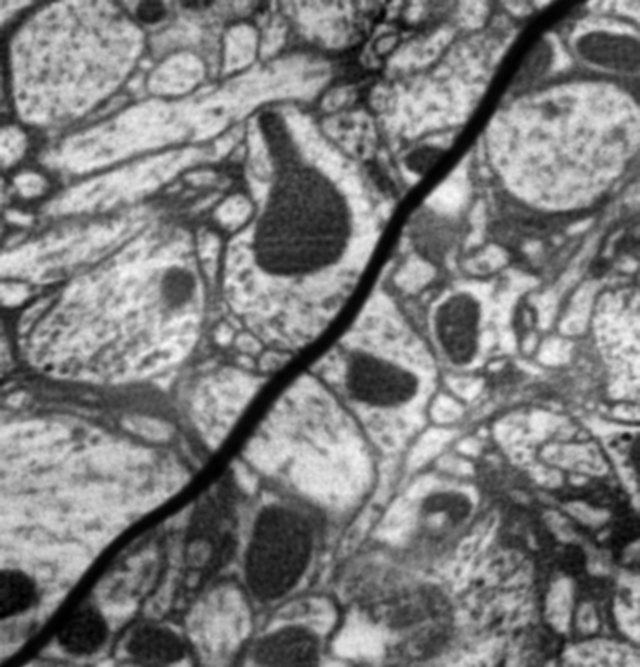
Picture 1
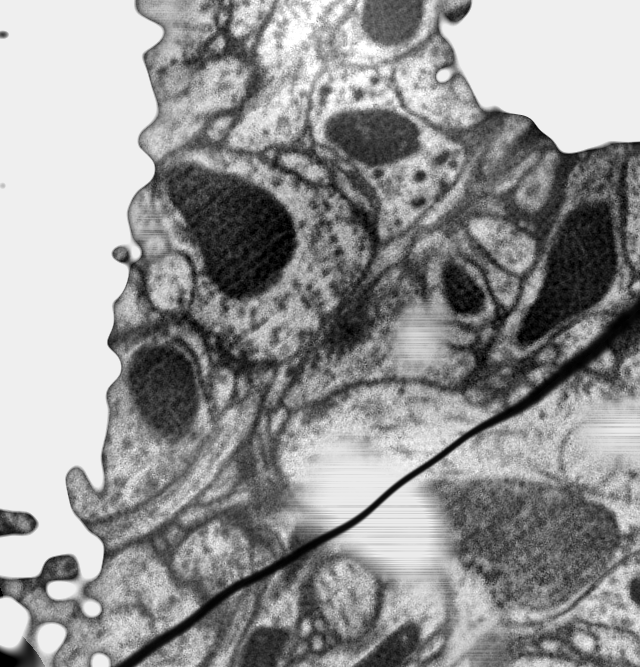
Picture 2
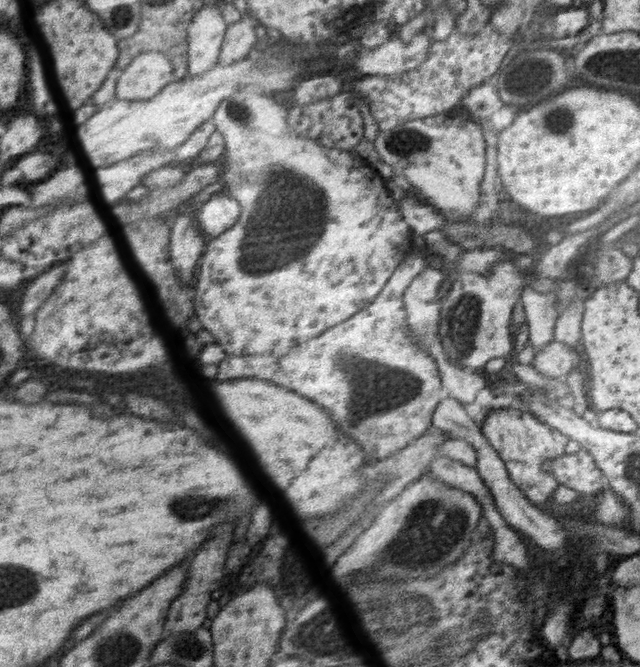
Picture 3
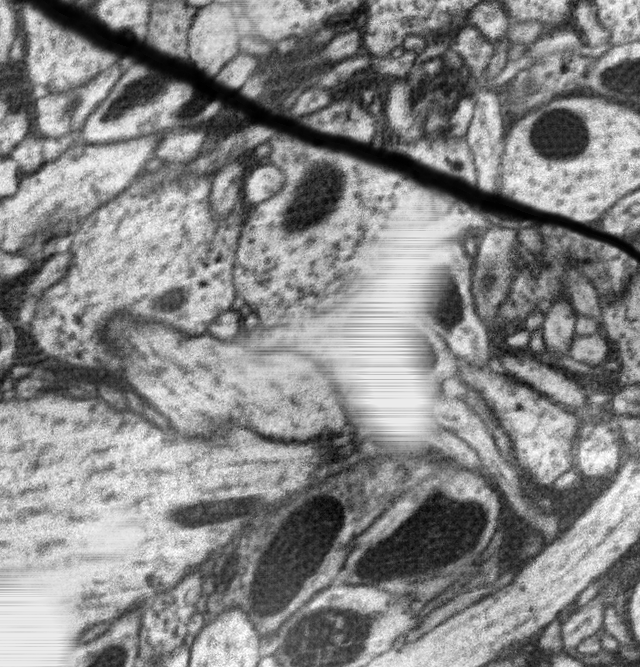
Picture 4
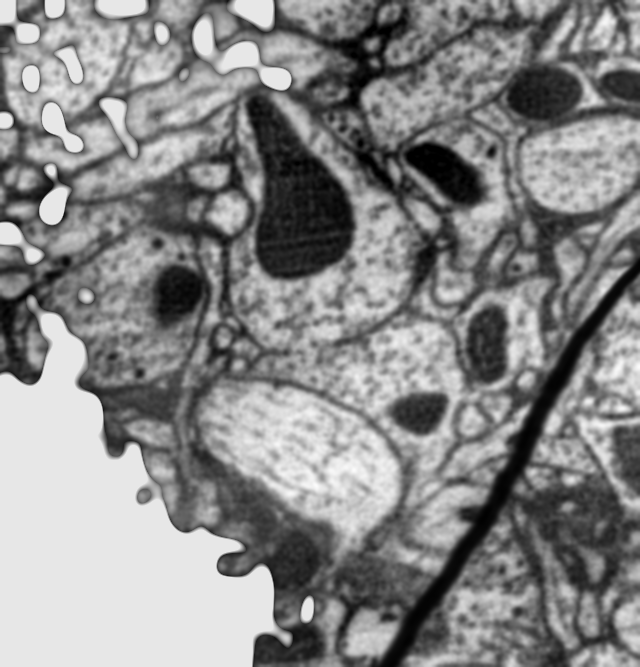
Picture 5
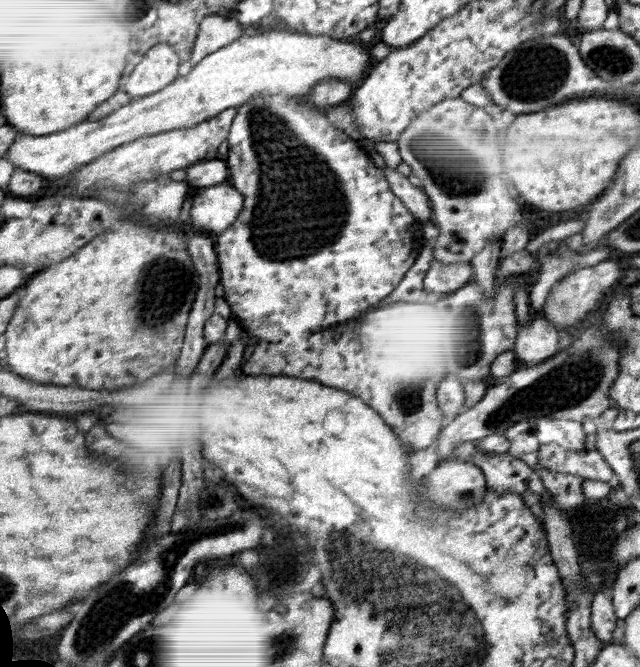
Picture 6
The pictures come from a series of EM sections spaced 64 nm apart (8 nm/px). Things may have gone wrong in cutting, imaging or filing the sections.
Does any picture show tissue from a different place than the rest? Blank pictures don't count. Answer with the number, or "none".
none

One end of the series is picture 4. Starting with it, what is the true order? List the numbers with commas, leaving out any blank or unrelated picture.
4, 3, 1, 5, 6, 2

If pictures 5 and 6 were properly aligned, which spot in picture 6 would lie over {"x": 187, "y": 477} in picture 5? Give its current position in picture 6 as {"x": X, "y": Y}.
{"x": 176, "y": 480}

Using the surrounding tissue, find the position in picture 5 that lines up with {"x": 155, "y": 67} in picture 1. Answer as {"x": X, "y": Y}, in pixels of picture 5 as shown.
{"x": 142, "y": 55}

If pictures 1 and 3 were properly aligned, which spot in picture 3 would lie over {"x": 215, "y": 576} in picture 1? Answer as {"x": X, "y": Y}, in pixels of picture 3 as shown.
{"x": 249, "y": 572}

